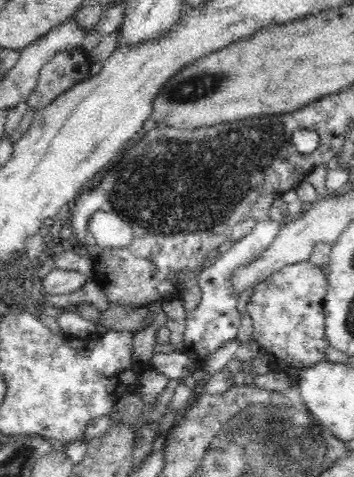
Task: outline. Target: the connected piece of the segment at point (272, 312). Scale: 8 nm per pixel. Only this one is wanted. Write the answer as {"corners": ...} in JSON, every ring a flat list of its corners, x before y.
{"corners":[[309,260,282,267,255,286,247,303,253,321,251,337,268,356,272,370,298,373,325,360,329,346,324,337,328,288,325,269]]}

